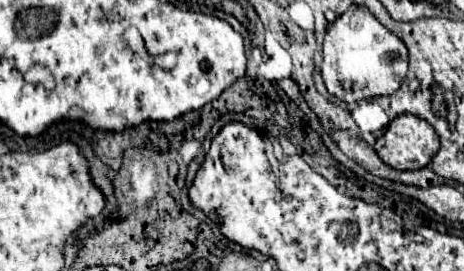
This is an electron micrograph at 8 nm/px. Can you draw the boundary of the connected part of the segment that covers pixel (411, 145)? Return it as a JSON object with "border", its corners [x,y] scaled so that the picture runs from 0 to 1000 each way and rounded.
{"border":[[[864,421],[856,435],[847,435],[838,450],[838,465],[830,472],[825,502],[813,509],[808,524],[808,554],[817,568],[817,583],[838,605],[843,620],[856,627],[903,627],[912,613],[920,613],[929,598],[929,583],[942,568],[946,554],[946,502],[933,480],[933,465],[890,421]]]}

